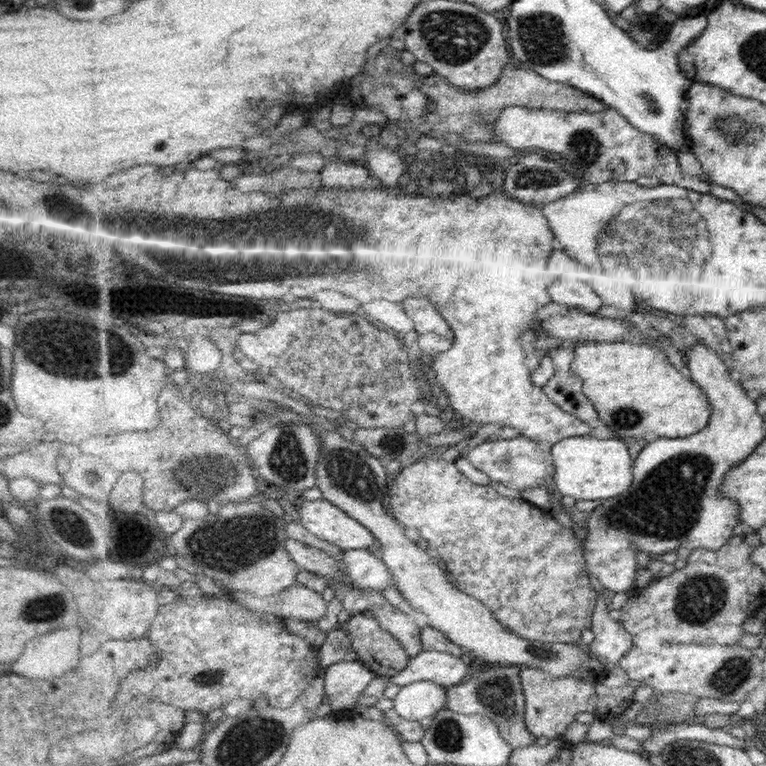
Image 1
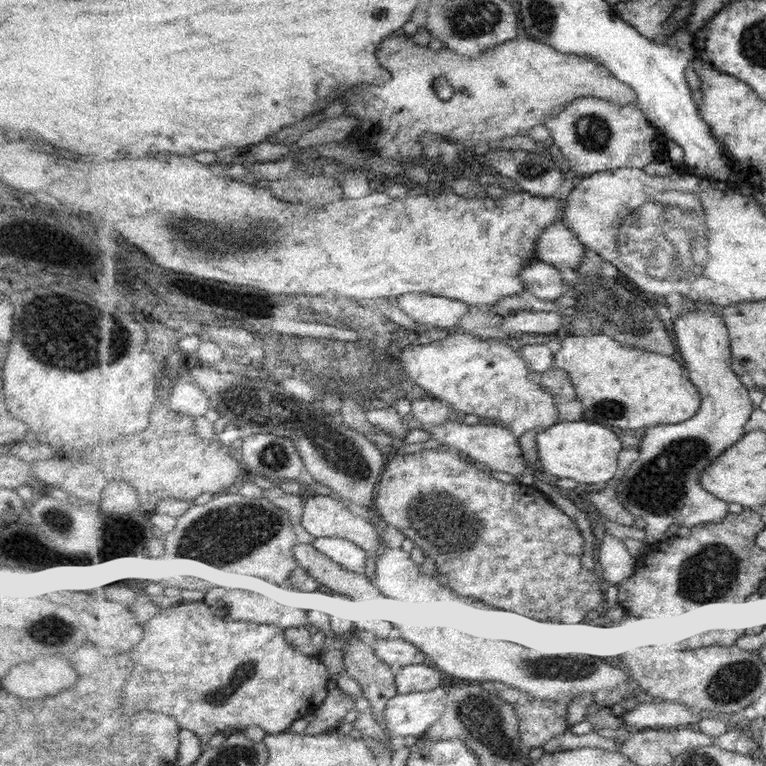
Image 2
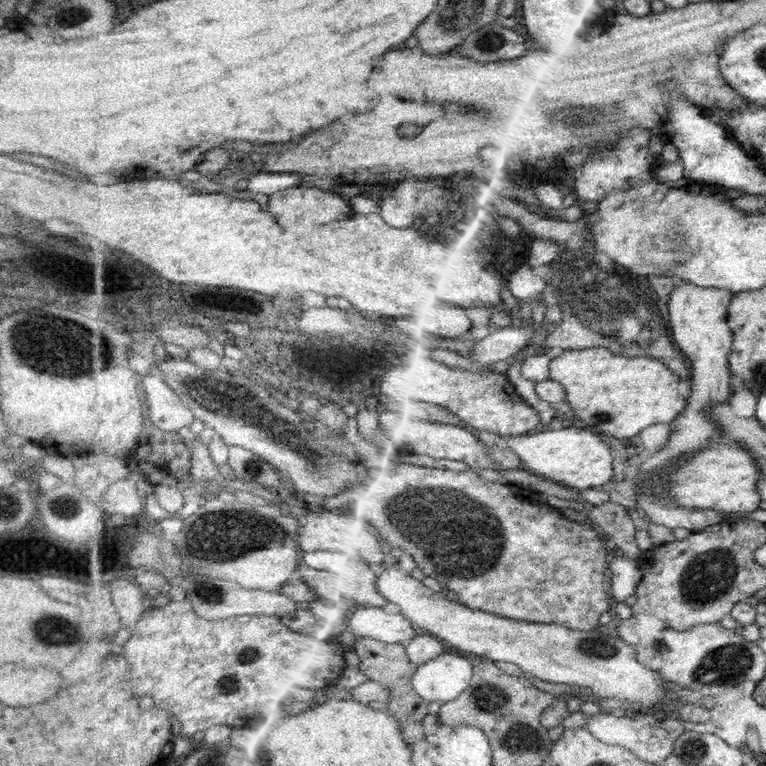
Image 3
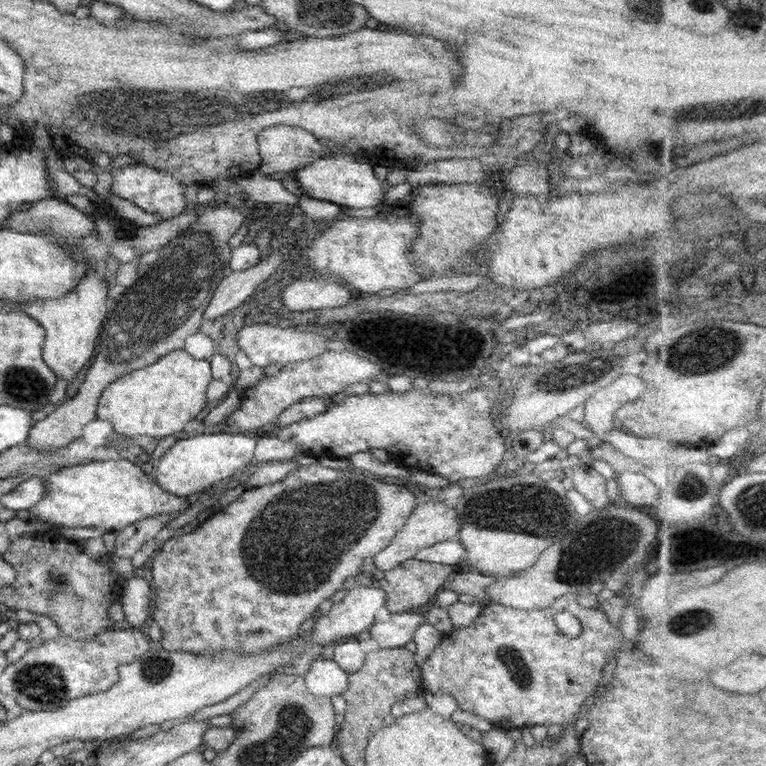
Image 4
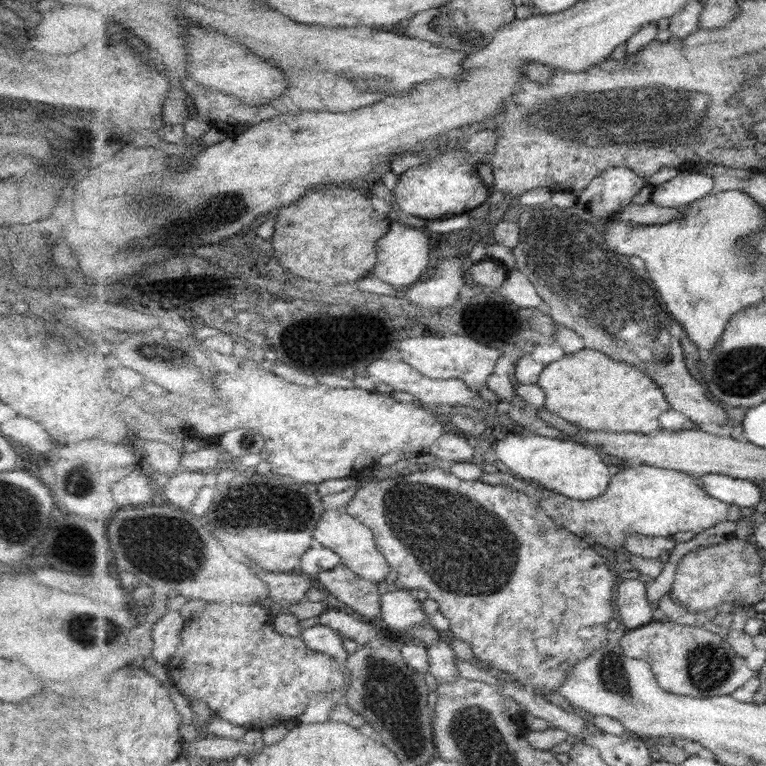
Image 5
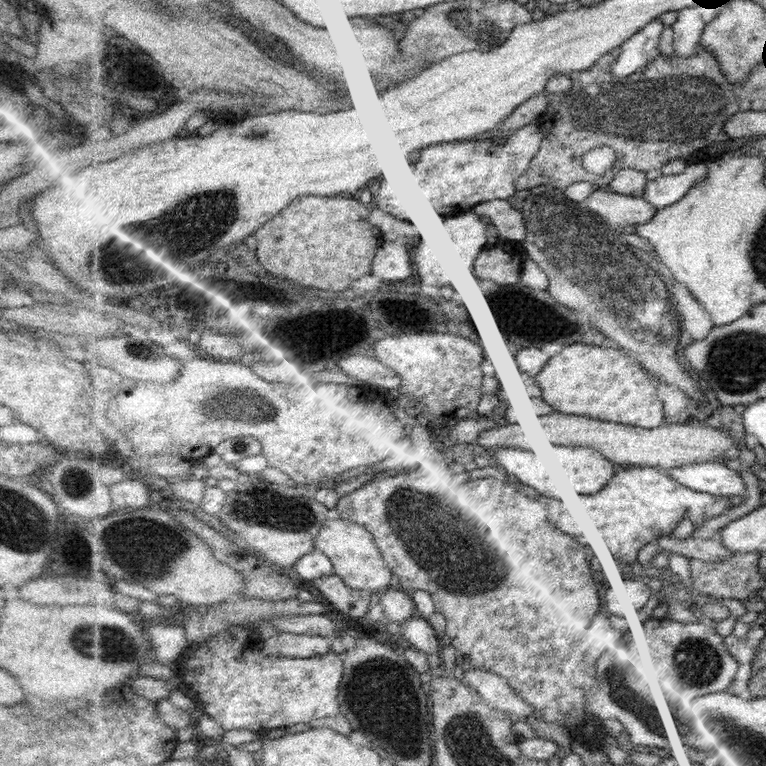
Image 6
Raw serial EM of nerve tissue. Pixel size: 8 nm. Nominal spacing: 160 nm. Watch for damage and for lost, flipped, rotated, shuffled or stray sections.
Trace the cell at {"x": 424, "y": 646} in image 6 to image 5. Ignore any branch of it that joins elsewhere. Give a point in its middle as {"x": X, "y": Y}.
{"x": 442, "y": 657}

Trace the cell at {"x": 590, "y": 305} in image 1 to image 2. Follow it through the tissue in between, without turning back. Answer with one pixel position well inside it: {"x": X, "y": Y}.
{"x": 539, "y": 279}

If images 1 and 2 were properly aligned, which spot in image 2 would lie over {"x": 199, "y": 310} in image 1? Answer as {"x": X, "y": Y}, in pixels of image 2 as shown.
{"x": 200, "y": 301}

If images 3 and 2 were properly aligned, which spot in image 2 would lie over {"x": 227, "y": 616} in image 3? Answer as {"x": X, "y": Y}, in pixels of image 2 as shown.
{"x": 231, "y": 624}

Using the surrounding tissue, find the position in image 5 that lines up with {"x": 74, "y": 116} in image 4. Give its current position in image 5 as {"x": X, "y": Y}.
{"x": 672, "y": 123}

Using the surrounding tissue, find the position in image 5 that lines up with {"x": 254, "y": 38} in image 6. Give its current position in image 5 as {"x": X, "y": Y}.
{"x": 263, "y": 38}

